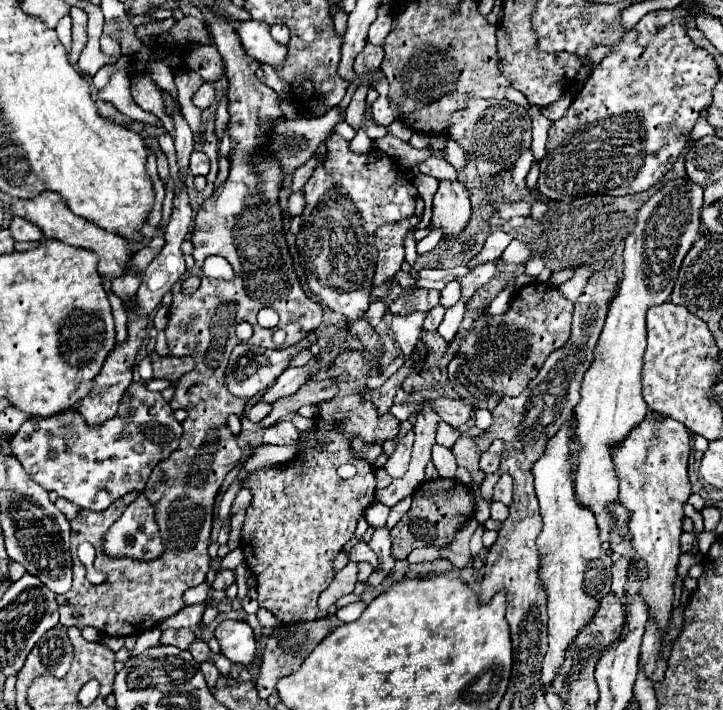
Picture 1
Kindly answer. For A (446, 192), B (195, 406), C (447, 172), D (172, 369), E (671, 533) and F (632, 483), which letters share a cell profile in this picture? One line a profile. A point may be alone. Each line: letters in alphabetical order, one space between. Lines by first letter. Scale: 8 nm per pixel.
A
B
C
D
E F

